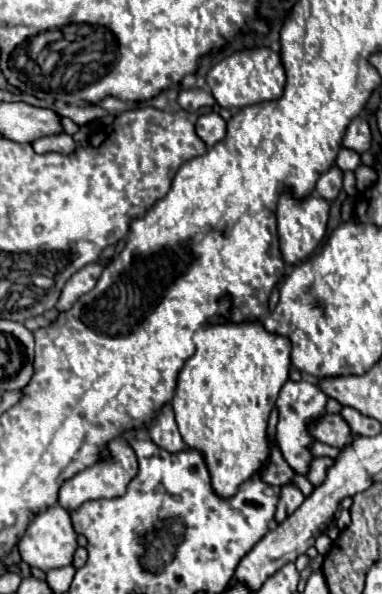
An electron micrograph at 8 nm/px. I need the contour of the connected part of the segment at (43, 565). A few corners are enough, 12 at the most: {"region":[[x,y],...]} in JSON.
{"region":[[60,504],[36,514],[18,542],[28,566],[72,562],[76,532]]}

